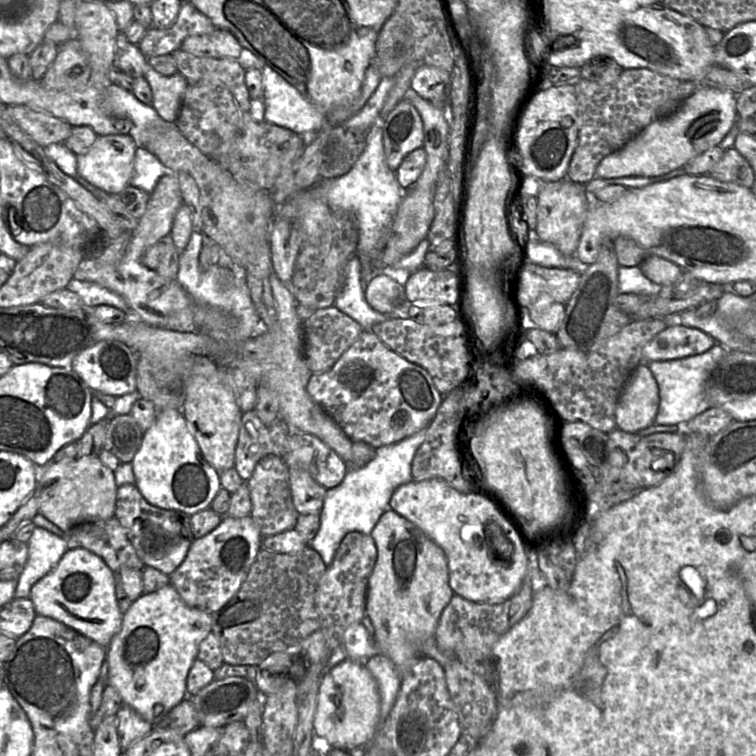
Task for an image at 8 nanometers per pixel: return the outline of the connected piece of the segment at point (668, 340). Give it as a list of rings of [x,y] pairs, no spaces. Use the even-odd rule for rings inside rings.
[[[673,322],[644,346],[642,362],[675,360],[702,354],[715,342],[714,338],[701,330]]]

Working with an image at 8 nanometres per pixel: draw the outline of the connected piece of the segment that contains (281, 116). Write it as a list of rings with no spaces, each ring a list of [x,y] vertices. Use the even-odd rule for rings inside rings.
[[[267,65],[260,71],[262,74],[262,100],[265,105],[265,122],[288,128],[301,136],[312,136],[323,128],[330,126],[325,114],[277,72]]]

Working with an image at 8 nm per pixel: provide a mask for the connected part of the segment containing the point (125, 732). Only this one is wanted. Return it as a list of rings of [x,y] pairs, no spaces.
[[[123,704],[117,714],[117,730],[121,750],[129,748],[137,740],[147,736],[154,725],[143,719],[133,708]]]

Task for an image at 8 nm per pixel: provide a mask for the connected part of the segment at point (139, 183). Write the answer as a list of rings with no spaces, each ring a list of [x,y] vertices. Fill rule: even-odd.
[[[141,145],[136,146],[131,186],[150,194],[165,173],[166,168],[154,154]]]

